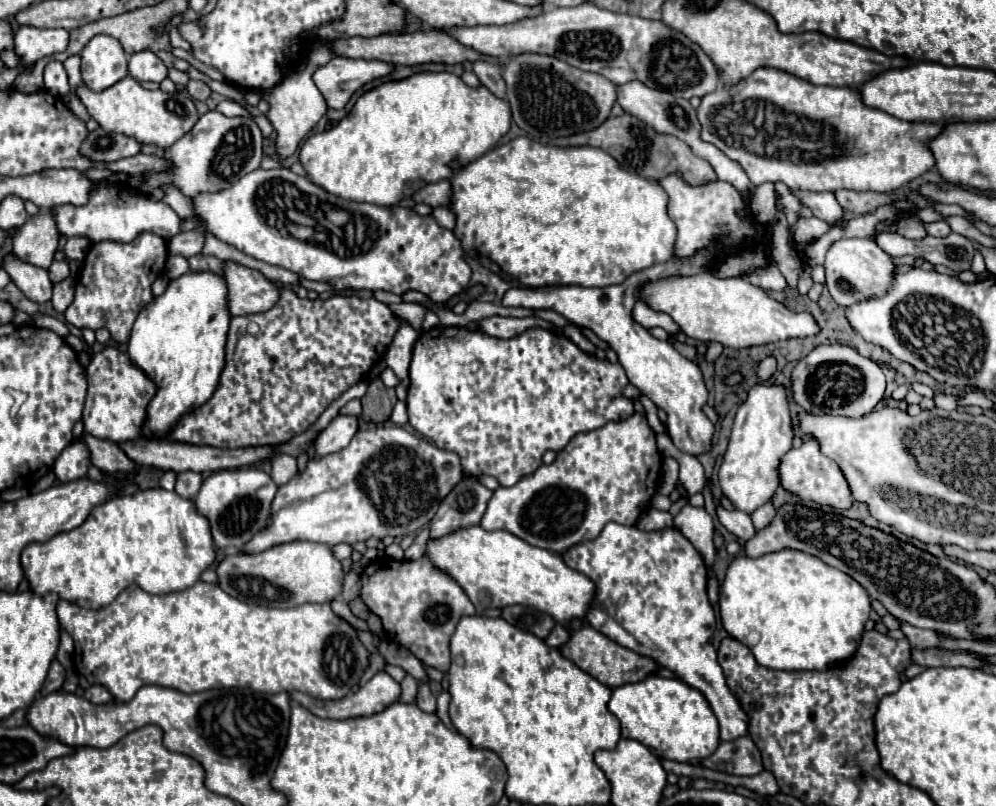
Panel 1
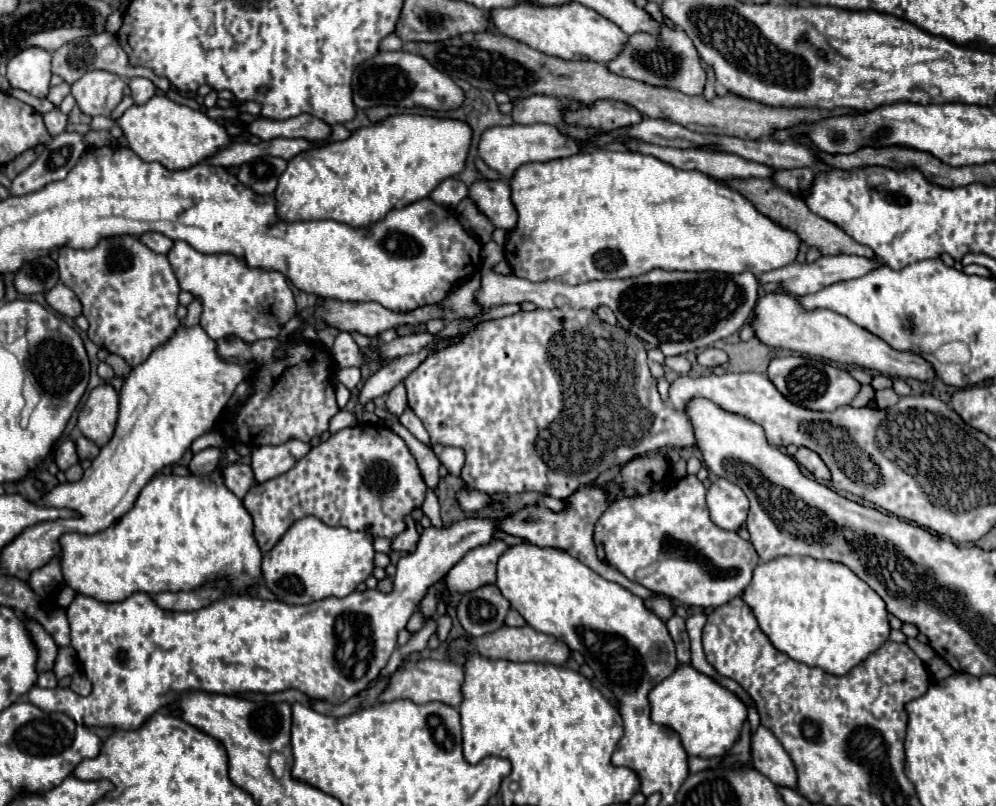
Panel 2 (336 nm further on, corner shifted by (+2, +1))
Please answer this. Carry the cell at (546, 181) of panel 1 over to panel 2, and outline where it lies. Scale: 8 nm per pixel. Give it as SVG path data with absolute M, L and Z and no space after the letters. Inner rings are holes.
M598 149L594 153L584 153L584 155L572 155L566 159L554 159L546 163L526 163L522 165L514 177L510 179L512 187L512 203L518 209L518 225L516 229L510 231L504 255L514 269L514 275L524 277L528 281L558 281L558 283L568 283L568 285L578 285L586 283L592 279L624 279L624 277L638 277L644 275L652 269L668 269L668 271L718 271L718 273L730 273L738 275L744 271L754 273L756 277L764 271L772 271L778 267L786 267L796 261L798 249L802 245L800 237L772 221L770 217L762 215L744 195L734 191L732 187L720 183L718 179L704 175L700 171L684 171L676 169L652 155L642 155L642 153L632 153L632 151L604 151Z

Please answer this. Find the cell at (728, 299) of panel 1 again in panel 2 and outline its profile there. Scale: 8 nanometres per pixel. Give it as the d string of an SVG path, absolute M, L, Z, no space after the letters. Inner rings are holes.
M770 293L758 299L756 303L756 321L752 323L756 329L756 337L770 347L784 347L792 349L804 355L824 357L832 359L844 365L858 365L862 369L870 369L874 373L882 373L886 377L900 377L900 379L918 379L928 381L932 379L934 367L920 355L892 349L886 341L880 337L868 333L866 329L858 327L850 319L828 311L828 309L816 309L806 311L800 307L798 299L788 293Z

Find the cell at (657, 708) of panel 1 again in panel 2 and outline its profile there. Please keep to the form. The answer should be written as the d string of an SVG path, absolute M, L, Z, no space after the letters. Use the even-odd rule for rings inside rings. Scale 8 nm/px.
M680 665L668 679L650 691L648 699L652 707L652 721L678 731L686 753L698 757L726 755L740 739L742 725L748 717L746 705L734 693L720 687L708 675L696 671L692 665Z

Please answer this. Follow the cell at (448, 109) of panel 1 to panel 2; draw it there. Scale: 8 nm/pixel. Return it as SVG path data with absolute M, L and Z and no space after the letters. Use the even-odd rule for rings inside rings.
M394 115L372 127L356 129L350 139L304 151L288 161L274 191L280 221L332 219L368 227L392 209L430 195L444 179L464 169L472 129L464 121L422 115Z

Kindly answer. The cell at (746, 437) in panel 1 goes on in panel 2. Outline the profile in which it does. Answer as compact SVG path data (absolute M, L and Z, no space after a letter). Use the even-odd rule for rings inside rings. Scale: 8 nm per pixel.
M718 479L710 485L708 495L708 509L714 525L726 531L736 531L742 527L748 515L748 497L740 487L726 479Z

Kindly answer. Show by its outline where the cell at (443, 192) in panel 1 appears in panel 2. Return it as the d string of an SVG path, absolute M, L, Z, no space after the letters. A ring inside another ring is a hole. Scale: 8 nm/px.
M476 181L470 187L468 197L478 205L482 213L490 217L490 221L506 231L516 227L516 207L510 199L510 185L506 181Z

